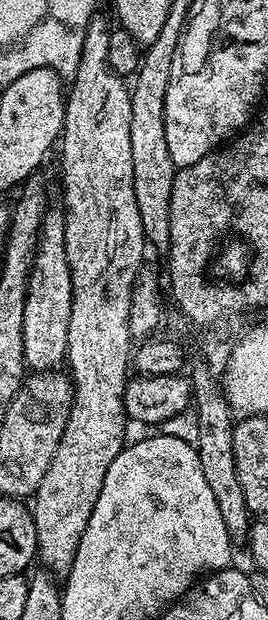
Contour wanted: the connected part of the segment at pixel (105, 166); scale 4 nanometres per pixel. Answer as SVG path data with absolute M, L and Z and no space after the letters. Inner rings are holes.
M94 17L88 23L88 28L82 41L82 57L78 61L78 69L64 100L64 129L58 143L60 151L60 175L64 178L64 224L66 225L66 261L70 261L70 277L72 278L72 308L70 309L70 329L68 330L68 353L66 367L72 380L72 408L66 421L66 429L62 433L62 441L58 441L58 449L54 453L54 461L50 461L50 469L46 469L46 477L42 477L42 485L38 485L36 494L30 503L30 510L36 526L36 553L41 563L51 571L57 580L67 580L70 569L74 565L74 557L78 553L78 541L82 541L82 533L86 533L86 525L90 521L90 513L94 513L94 501L98 501L98 493L102 493L102 481L106 481L106 469L110 469L114 457L125 447L124 434L130 428L128 414L124 412L124 386L130 378L130 356L134 351L134 340L128 328L130 317L130 293L146 256L146 240L142 233L142 217L138 217L138 201L134 201L134 164L130 157L130 97L132 92L129 84L108 63L110 53L110 26L101 17Z

